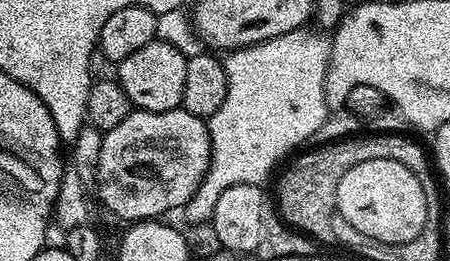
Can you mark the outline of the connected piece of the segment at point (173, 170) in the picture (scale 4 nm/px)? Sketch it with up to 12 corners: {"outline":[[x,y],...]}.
{"outline":[[131,110],[102,137],[98,199],[118,219],[185,208],[207,120]]}

